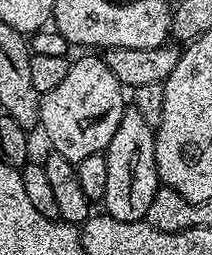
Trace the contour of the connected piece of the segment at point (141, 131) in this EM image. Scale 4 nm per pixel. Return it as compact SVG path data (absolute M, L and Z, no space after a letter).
M127 108L123 112L123 120L119 120L115 136L111 136L111 144L103 153L107 160L104 213L124 222L142 221L147 208L151 208L151 200L155 200L155 192L159 189L155 168L155 127L147 124L147 120L143 120L137 110Z

